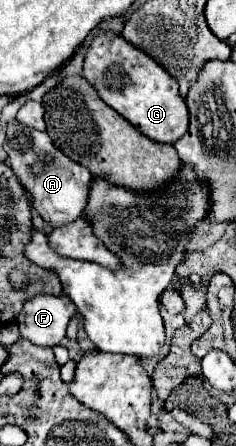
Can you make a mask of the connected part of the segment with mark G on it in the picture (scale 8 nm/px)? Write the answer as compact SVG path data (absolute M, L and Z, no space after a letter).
M111 30L95 34L85 54L83 76L97 88L101 100L133 122L137 130L157 142L175 144L187 132L187 106L179 94L179 84L143 50L129 44Z

